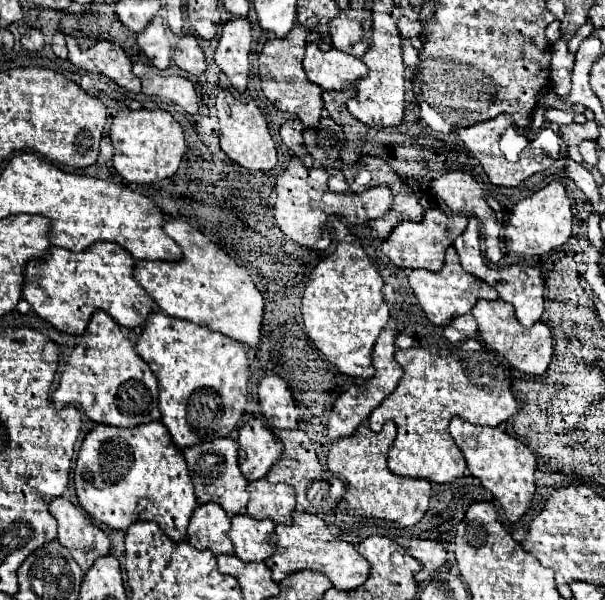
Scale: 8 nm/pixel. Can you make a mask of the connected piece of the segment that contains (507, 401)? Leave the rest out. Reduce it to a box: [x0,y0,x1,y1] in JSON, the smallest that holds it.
[368,339,518,483]

